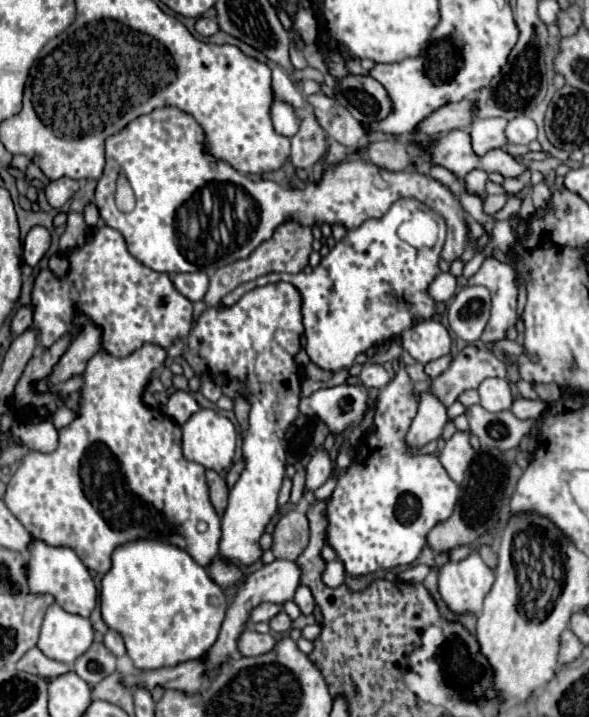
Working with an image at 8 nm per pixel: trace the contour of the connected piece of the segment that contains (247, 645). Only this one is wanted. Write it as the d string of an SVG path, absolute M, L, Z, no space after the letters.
M246 630L240 636L238 650L242 656L260 656L260 654L272 652L276 644L278 644L278 638L274 634L258 634L254 630Z

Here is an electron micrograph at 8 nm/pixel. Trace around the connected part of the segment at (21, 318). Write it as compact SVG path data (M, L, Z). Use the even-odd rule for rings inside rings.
M32 304L22 306L22 308L14 314L14 318L12 318L12 334L18 336L18 334L24 332L26 328L30 328L30 326L32 326L32 316L34 316Z

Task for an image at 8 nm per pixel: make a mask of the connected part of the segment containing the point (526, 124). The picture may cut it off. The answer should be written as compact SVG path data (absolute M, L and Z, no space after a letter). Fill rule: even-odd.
M518 116L514 120L508 122L506 126L506 138L512 142L512 144L524 144L528 146L530 142L536 140L536 124L526 118L526 116Z

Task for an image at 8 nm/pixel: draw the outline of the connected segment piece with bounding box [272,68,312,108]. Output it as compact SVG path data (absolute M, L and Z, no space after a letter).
M282 68L272 70L272 92L276 98L292 104L294 108L312 108L308 104L308 100L296 90L296 86L292 84L292 80L288 78L288 74Z

